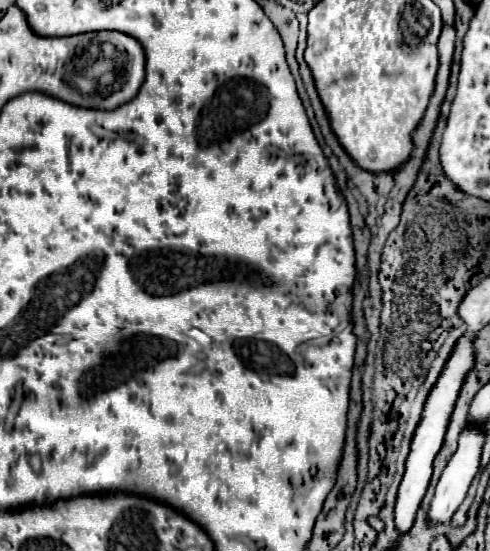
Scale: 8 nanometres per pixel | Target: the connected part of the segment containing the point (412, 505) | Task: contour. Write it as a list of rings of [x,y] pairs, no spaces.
[[[457,344],[453,356],[449,358],[449,362],[443,370],[443,374],[439,376],[435,388],[431,390],[431,394],[427,398],[423,418],[421,418],[421,422],[417,426],[417,432],[411,440],[411,452],[407,456],[405,476],[403,476],[403,482],[399,486],[397,504],[395,504],[395,526],[401,534],[405,534],[411,528],[415,512],[421,504],[421,498],[425,496],[425,490],[427,490],[427,484],[429,484],[429,478],[431,478],[431,472],[433,472],[433,458],[443,444],[443,436],[445,436],[445,430],[447,430],[447,424],[449,424],[449,416],[451,416],[453,406],[455,406],[455,398],[459,394],[459,388],[463,384],[465,374],[471,370],[471,366],[473,366],[473,346],[471,344]]]

